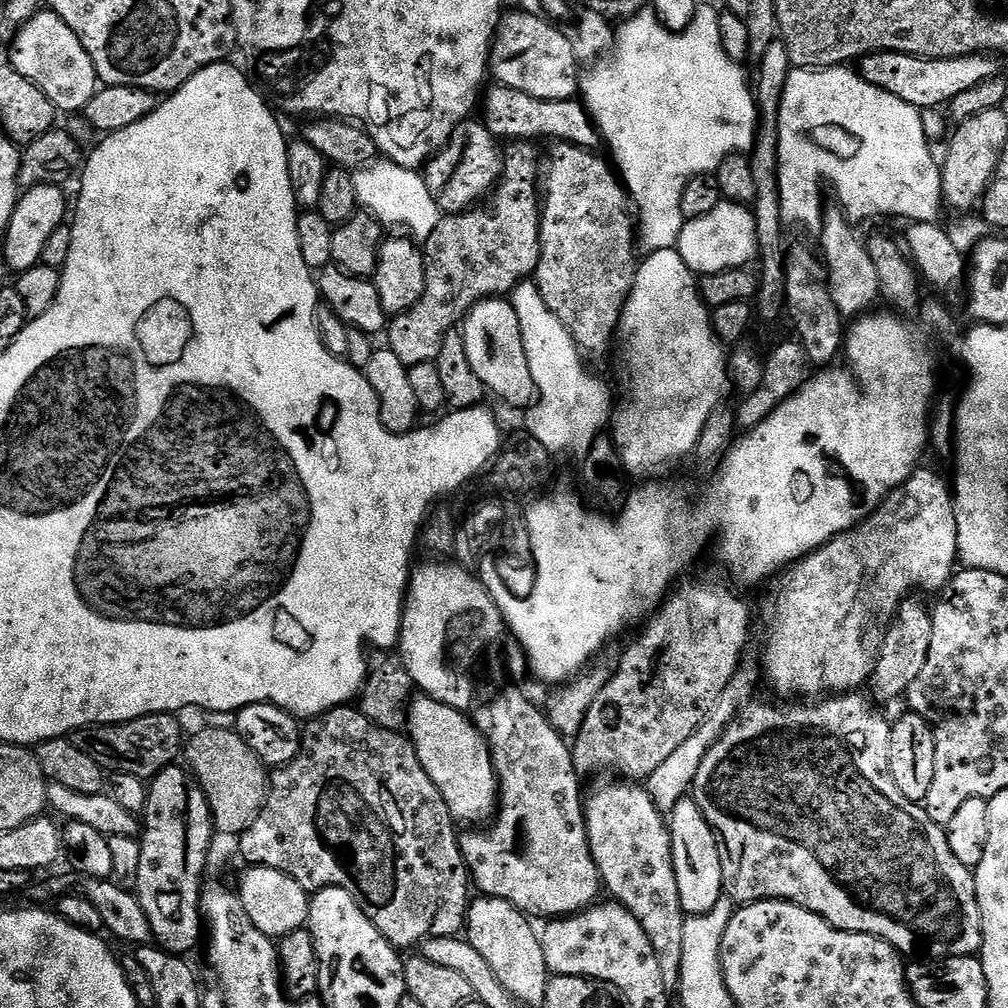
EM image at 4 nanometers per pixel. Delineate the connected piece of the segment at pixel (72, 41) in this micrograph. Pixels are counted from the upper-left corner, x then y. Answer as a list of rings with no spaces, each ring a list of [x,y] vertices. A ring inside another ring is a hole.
[[[41,10],[31,16],[16,33],[10,51],[12,68],[42,90],[57,113],[83,113],[90,98],[94,98],[98,91],[98,77],[94,62],[90,62],[90,54],[86,54],[78,34],[74,34],[74,30],[70,30],[70,26],[66,26],[54,11]]]

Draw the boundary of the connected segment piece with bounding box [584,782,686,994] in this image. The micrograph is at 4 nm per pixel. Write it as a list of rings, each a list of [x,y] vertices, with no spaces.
[[[636,782],[612,783],[616,784],[600,784],[586,796],[584,821],[590,854],[607,895],[609,892],[615,903],[630,910],[642,930],[646,930],[646,938],[650,938],[650,946],[658,954],[662,982],[666,982],[670,994],[676,994],[680,991],[682,930],[686,917],[674,874],[670,824],[647,787]]]

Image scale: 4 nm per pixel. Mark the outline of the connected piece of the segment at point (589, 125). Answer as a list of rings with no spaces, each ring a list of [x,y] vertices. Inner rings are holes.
[[[493,83],[491,87],[482,96],[482,123],[501,141],[536,142],[539,136],[545,136],[549,142],[572,144],[589,150],[601,147],[602,137],[596,121],[579,99],[543,100],[530,98],[530,94],[522,94],[522,90],[514,90],[505,84]]]

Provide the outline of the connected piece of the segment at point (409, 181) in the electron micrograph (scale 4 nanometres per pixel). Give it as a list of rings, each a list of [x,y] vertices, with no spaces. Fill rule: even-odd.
[[[377,158],[363,168],[355,169],[351,175],[357,205],[369,216],[376,217],[381,225],[397,224],[400,227],[397,229],[420,242],[434,234],[442,213],[434,198],[430,198],[430,190],[426,190],[423,175],[417,169],[403,168],[392,160]]]

